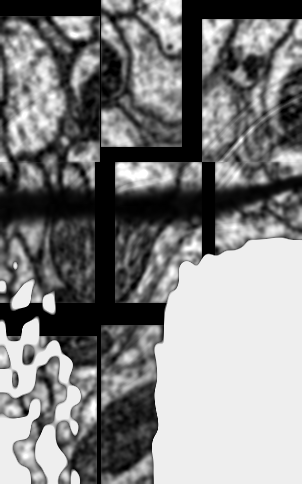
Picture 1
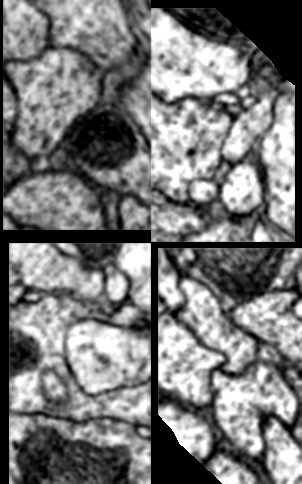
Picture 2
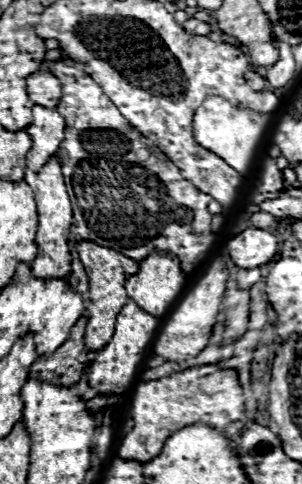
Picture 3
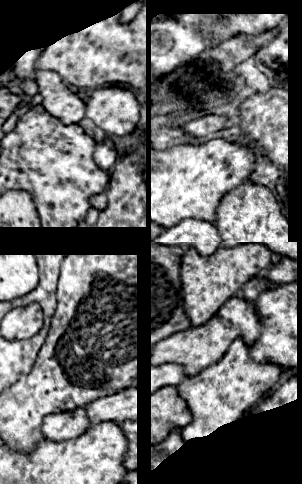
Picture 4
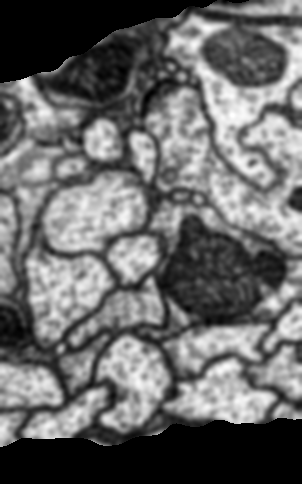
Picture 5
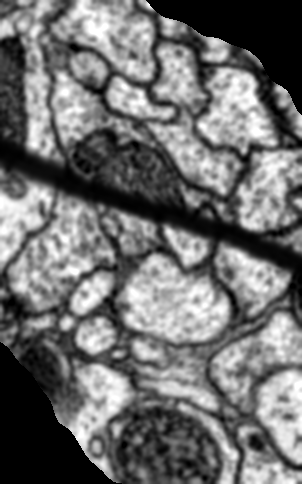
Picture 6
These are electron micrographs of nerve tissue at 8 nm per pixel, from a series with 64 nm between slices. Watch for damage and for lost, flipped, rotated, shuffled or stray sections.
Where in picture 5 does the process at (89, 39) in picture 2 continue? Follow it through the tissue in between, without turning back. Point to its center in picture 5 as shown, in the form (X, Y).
(87, 217)

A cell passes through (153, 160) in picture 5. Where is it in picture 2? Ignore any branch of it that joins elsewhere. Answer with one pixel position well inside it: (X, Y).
(202, 191)

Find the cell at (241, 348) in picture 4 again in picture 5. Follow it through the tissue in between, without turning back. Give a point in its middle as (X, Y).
(224, 394)

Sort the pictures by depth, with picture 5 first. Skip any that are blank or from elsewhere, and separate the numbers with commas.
5, 6, 3, 1, 2, 4

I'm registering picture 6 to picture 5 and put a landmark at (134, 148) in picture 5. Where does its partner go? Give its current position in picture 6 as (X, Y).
(87, 306)

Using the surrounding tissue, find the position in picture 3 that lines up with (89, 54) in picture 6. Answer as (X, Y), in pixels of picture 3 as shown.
(31, 76)

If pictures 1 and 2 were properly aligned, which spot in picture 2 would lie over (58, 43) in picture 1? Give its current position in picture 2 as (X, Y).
(109, 204)

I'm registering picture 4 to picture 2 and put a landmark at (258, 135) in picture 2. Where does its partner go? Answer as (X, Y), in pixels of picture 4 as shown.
(65, 87)

